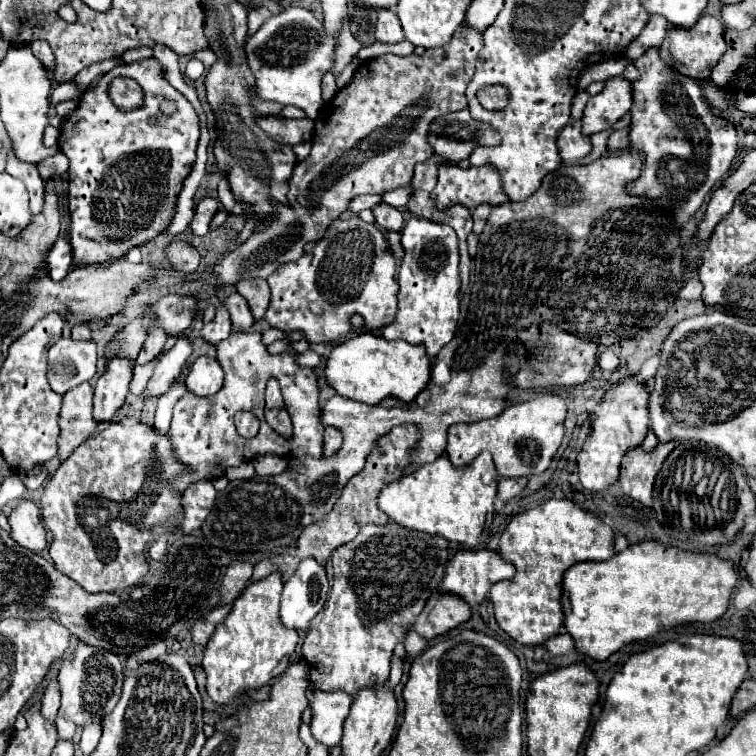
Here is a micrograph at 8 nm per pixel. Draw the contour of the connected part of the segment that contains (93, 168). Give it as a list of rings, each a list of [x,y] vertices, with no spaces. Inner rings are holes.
[[[141,60],[129,66],[117,66],[101,80],[87,88],[81,96],[75,112],[63,118],[59,150],[71,160],[69,166],[69,214],[71,230],[69,244],[73,250],[73,264],[103,264],[111,258],[125,258],[135,246],[151,242],[155,236],[167,230],[173,220],[177,196],[183,188],[183,180],[189,176],[195,164],[195,150],[199,142],[199,116],[193,106],[163,78],[163,70],[157,60]],[[117,76],[127,76],[139,82],[143,90],[141,108],[123,112],[109,98],[109,84]]]

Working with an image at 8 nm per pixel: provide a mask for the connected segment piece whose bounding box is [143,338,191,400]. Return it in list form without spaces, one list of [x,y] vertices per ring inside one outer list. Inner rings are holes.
[[[179,338],[179,342],[167,352],[161,356],[161,360],[155,364],[155,370],[153,370],[153,376],[149,378],[145,390],[143,390],[143,398],[159,398],[163,396],[173,380],[177,380],[177,376],[181,374],[181,368],[185,366],[187,358],[191,354],[191,342],[187,338]]]

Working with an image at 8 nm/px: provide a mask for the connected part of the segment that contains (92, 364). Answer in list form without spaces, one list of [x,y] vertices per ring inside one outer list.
[[[61,338],[49,348],[47,354],[49,386],[57,394],[67,394],[73,386],[89,382],[97,372],[97,350],[95,342],[75,342]]]

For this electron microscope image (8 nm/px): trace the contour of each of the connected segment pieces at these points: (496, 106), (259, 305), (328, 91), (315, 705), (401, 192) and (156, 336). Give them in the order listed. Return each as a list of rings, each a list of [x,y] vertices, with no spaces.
[[[489,86],[477,92],[477,100],[485,110],[501,110],[509,102],[509,94],[503,86]]]
[[[261,278],[239,282],[237,292],[247,300],[247,304],[253,312],[253,318],[263,320],[265,310],[269,306],[269,286],[267,286],[267,282],[261,280]]]
[[[327,72],[325,76],[323,76],[323,100],[325,102],[329,102],[333,96],[335,96],[335,92],[337,92],[337,82],[335,82],[335,76],[331,74],[331,72]]]
[[[309,688],[307,698],[313,710],[313,722],[311,722],[313,736],[319,742],[325,742],[329,748],[337,746],[337,742],[341,742],[343,722],[349,716],[353,696],[345,694],[343,690],[321,692]]]
[[[413,184],[407,186],[407,188],[397,188],[393,192],[387,192],[383,194],[383,202],[395,206],[395,208],[405,208],[409,204],[409,198],[413,194]]]
[[[151,328],[149,334],[147,334],[147,342],[143,346],[143,350],[139,352],[139,358],[137,358],[137,364],[147,364],[151,360],[155,360],[163,350],[165,350],[165,332],[161,328]]]

